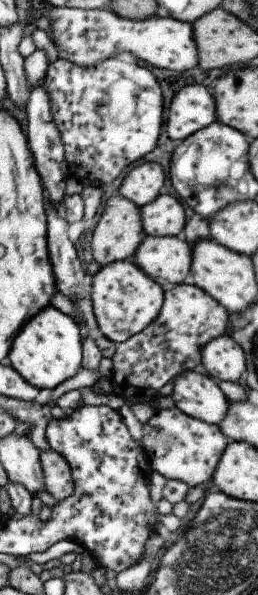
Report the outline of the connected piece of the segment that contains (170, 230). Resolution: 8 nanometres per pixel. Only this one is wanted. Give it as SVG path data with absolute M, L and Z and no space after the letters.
M162 195L142 208L147 236L177 236L183 229L183 207L173 195Z

